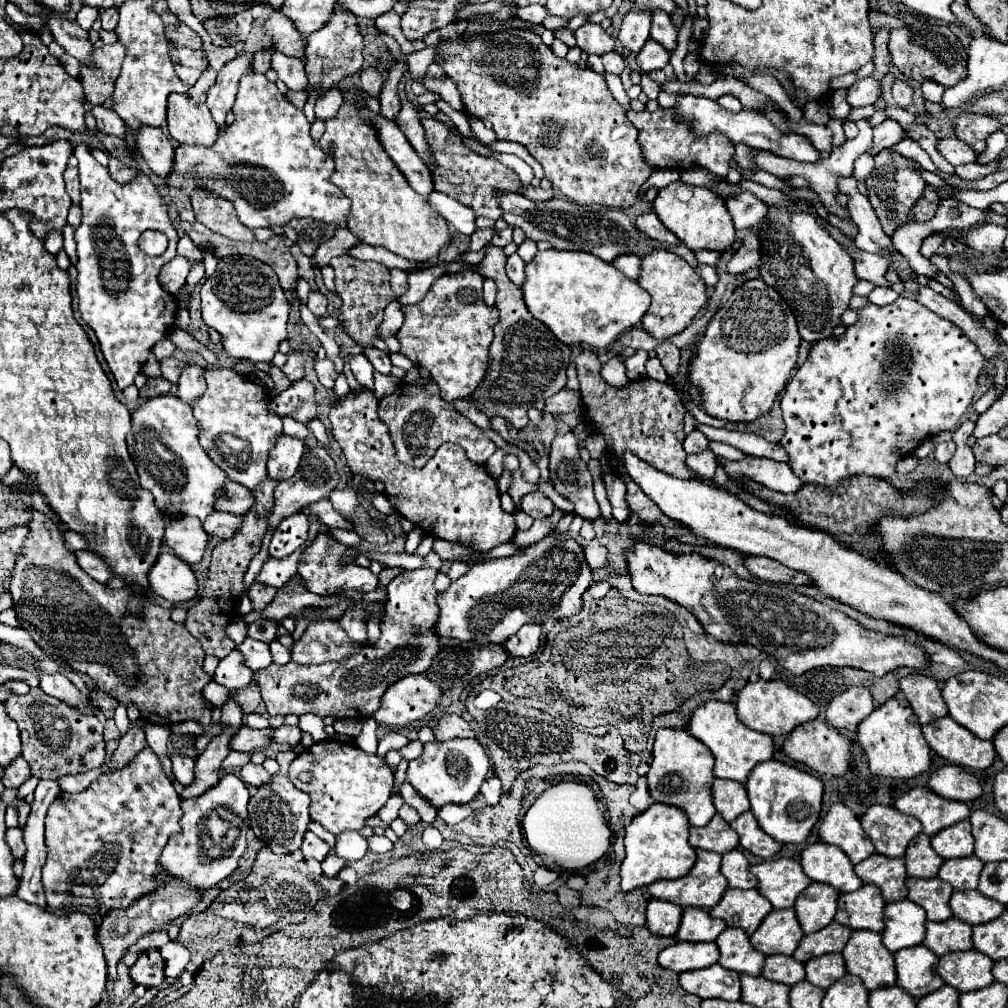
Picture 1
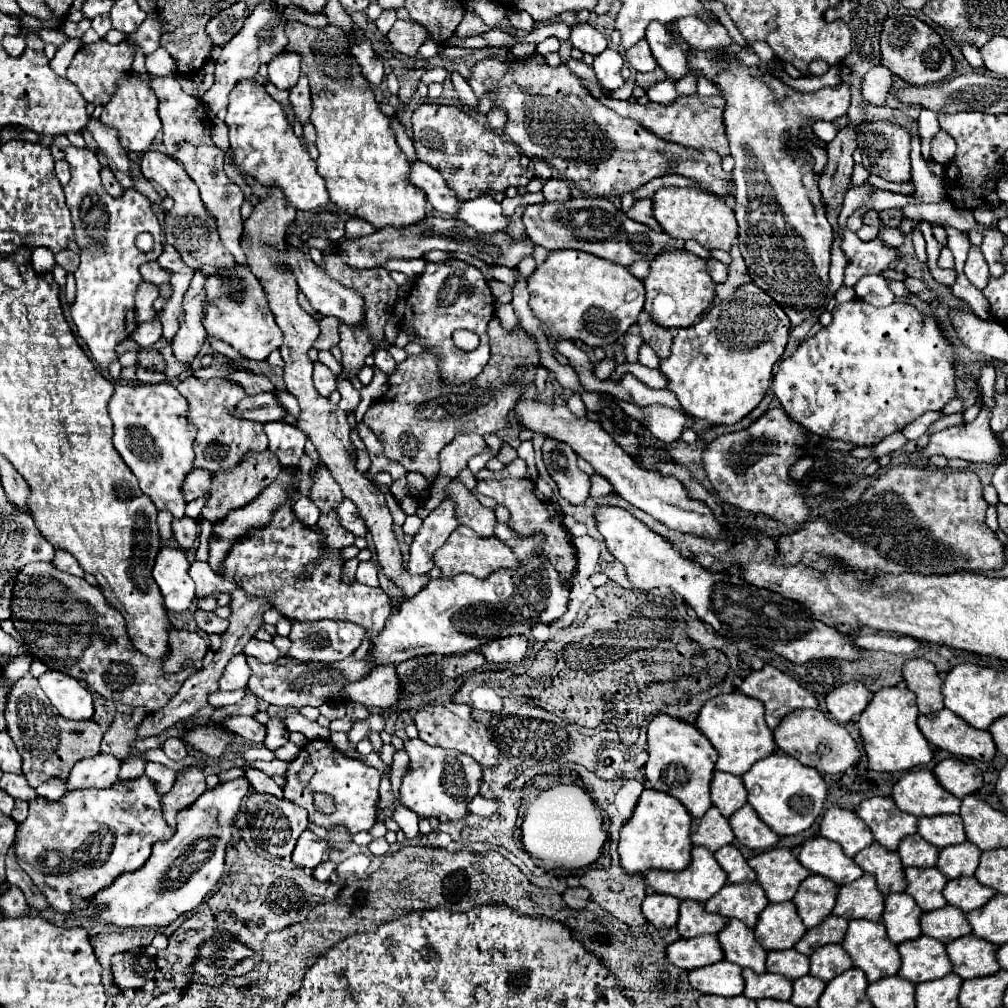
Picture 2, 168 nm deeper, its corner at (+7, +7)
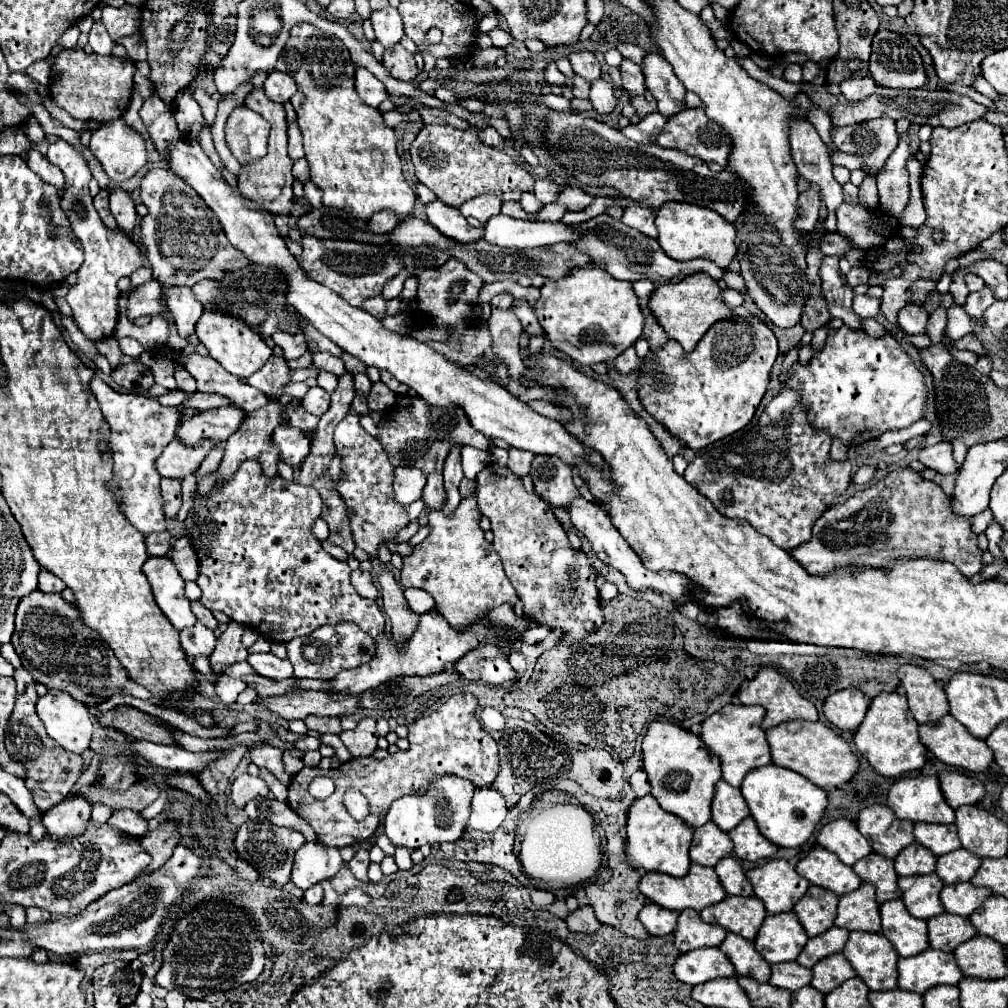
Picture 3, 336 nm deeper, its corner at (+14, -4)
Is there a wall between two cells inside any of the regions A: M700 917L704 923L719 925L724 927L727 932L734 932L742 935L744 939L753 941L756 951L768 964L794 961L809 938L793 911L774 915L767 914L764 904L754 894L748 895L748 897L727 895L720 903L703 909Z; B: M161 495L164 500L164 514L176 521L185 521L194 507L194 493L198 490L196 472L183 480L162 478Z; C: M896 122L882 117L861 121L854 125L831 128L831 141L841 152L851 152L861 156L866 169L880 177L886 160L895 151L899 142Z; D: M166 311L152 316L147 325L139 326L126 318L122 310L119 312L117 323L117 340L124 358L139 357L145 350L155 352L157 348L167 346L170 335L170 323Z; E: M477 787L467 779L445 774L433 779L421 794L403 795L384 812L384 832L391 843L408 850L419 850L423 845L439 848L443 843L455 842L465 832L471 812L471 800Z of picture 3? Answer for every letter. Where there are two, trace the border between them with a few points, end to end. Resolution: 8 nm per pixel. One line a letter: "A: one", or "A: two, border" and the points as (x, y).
A: two, border (767, 914), (759, 927), (753, 940)
B: two, border (181, 480), (179, 490), (182, 502), (173, 519)
C: one
D: two, border (117, 337), (119, 335), (131, 336), (144, 350)
E: one

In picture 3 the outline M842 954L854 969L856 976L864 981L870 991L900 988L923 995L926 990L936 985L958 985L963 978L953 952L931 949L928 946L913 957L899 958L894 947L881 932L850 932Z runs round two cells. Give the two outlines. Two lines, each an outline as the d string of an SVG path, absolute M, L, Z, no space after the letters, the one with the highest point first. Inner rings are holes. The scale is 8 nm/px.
M850 932L842 954L870 991L897 988L899 956L881 932Z
M929 946L913 957L899 958L897 970L897 988L920 995L936 985L958 985L963 978L953 952Z

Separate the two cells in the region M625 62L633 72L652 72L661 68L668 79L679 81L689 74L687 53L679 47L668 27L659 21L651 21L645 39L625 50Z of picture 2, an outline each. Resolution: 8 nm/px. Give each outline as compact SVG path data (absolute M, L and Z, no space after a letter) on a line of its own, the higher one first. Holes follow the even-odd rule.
M651 21L646 29L647 40L656 65L668 76L668 79L679 81L689 74L687 53L679 47L668 27L659 21Z
M645 39L639 40L637 44L625 50L623 57L625 62L630 66L630 69L636 73L652 72L655 68L658 68L650 46Z

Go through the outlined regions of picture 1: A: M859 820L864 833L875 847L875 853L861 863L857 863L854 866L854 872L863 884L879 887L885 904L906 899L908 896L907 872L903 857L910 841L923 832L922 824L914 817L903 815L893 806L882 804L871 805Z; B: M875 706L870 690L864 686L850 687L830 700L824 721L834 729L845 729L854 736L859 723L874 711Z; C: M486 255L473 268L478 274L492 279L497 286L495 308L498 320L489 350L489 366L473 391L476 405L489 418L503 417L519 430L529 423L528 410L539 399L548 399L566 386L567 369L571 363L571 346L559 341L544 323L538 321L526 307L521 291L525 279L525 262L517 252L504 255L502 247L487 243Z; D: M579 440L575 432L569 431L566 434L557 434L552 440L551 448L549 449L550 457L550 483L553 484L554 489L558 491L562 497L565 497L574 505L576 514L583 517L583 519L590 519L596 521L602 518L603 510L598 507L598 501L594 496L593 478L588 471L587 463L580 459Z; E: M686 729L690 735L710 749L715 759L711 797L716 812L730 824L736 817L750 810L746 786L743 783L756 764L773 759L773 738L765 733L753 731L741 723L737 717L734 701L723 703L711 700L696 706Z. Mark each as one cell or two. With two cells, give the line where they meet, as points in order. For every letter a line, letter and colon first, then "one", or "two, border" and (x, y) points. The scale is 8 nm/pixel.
A: two, border (875, 853), (879, 852), (887, 856), (902, 857)
B: one
C: two, border (507, 256), (504, 263), (505, 272), (520, 288)
D: one
E: two, border (714, 778), (729, 778), (742, 783)

